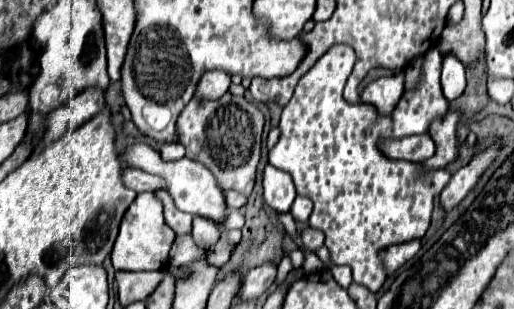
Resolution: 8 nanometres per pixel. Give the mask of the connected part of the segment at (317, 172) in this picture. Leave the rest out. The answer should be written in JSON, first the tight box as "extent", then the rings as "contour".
{"extent":[270,44,452,292],"contour":[[[336,44],[310,68],[310,72],[304,78],[300,78],[292,100],[284,106],[282,120],[280,120],[282,136],[278,144],[270,150],[270,164],[290,172],[296,192],[314,202],[314,210],[308,222],[312,228],[318,228],[324,232],[326,236],[324,246],[330,250],[330,264],[350,266],[352,278],[356,284],[364,284],[372,292],[378,292],[386,280],[386,268],[378,252],[392,244],[404,244],[404,242],[422,238],[426,234],[430,226],[434,196],[442,192],[444,184],[450,180],[452,174],[446,168],[422,176],[418,170],[418,164],[404,162],[404,160],[388,160],[378,150],[376,144],[380,138],[402,138],[410,134],[426,134],[428,124],[436,116],[446,114],[448,100],[444,98],[442,86],[440,86],[442,56],[436,48],[426,54],[418,88],[404,92],[404,96],[400,98],[398,106],[390,116],[380,116],[376,108],[372,108],[370,104],[364,104],[364,102],[348,104],[342,98],[342,90],[355,62],[356,56],[352,48],[348,48],[346,44]]]}

